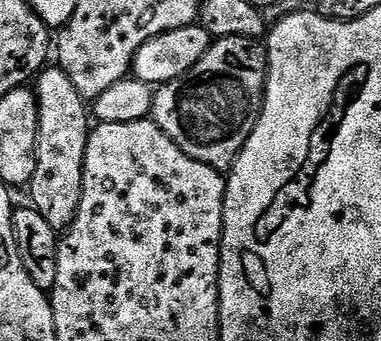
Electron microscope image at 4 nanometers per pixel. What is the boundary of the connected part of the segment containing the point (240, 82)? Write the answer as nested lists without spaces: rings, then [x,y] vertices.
[[[217,38],[188,74],[155,90],[150,117],[185,156],[227,172],[239,159],[253,128],[257,128],[266,87],[267,47],[260,39]]]

